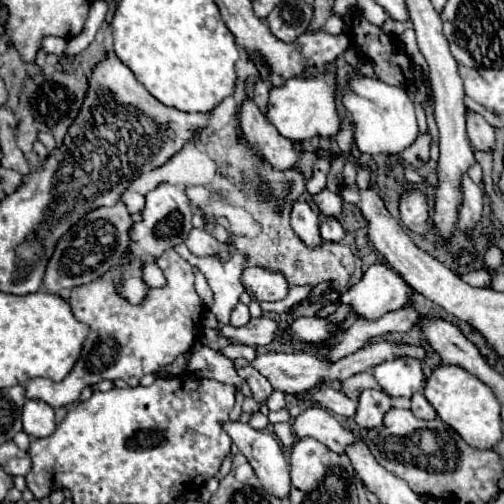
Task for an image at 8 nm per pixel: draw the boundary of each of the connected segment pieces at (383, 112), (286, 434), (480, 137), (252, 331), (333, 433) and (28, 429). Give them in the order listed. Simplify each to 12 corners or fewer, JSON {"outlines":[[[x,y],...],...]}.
{"outlines":[[[354,72],[342,104],[362,154],[398,154],[418,136],[398,86]],[[288,422],[274,425],[274,433],[283,448],[290,448],[295,440]],[[474,110],[466,112],[474,148],[494,146],[494,128]],[[270,318],[250,320],[234,328],[222,326],[220,334],[234,344],[262,346],[278,334]],[[308,408],[294,422],[300,438],[312,436],[338,454],[354,444],[324,408]],[[40,400],[22,408],[24,432],[30,438],[52,436],[54,408]]]}

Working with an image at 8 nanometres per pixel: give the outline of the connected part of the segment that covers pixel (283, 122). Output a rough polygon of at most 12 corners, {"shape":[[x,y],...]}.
{"shape":[[334,74],[272,88],[266,120],[288,140],[340,130]]}

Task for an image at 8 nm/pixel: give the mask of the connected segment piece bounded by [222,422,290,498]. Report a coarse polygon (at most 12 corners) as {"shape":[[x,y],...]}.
{"shape":[[246,422],[222,428],[262,486],[286,498],[290,466],[270,432]]}

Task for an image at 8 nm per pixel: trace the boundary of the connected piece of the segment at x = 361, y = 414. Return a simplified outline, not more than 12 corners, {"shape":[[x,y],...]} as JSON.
{"shape":[[364,390],[352,424],[376,428],[392,404],[386,392]]}

